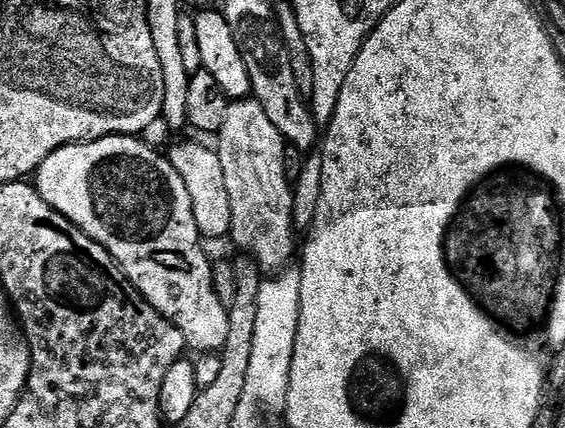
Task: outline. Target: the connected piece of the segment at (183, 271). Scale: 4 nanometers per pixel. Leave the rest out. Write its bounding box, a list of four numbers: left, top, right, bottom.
[33,136,229,354]

